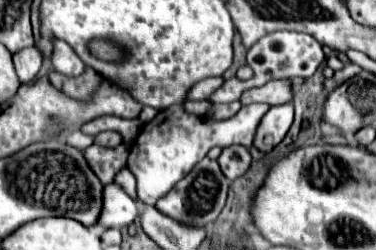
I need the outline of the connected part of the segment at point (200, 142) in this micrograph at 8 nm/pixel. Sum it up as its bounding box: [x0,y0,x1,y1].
[128,103,268,205]

